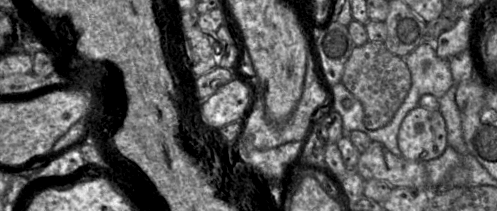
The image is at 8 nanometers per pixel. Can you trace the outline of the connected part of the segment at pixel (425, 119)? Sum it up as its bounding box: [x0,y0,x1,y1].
[398,106,448,162]

